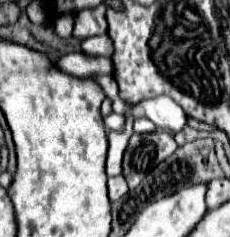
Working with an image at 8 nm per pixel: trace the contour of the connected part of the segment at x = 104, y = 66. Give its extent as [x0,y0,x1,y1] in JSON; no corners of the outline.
[58,51,114,77]

